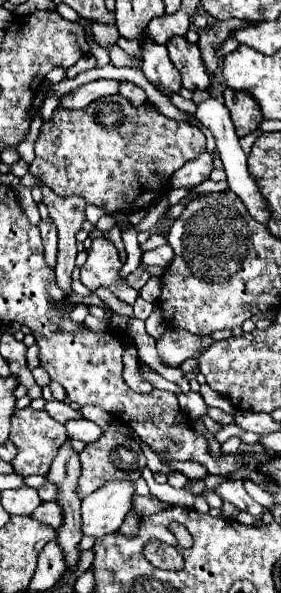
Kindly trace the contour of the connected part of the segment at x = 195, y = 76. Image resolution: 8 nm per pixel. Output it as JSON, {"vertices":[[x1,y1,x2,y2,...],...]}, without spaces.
{"vertices":[[174,37,166,43,170,51,170,59,182,75,182,83,186,89,210,89,212,81,202,61,200,49,186,41,186,37]]}

